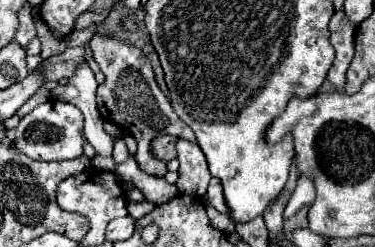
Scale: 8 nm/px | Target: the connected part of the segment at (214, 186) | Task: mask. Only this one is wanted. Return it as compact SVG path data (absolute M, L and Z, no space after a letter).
M213 178L213 180L209 182L207 198L209 198L209 204L213 204L219 212L229 214L229 210L227 210L227 202L225 202L225 198L223 198L223 188L219 186L219 180L217 180L217 178Z

